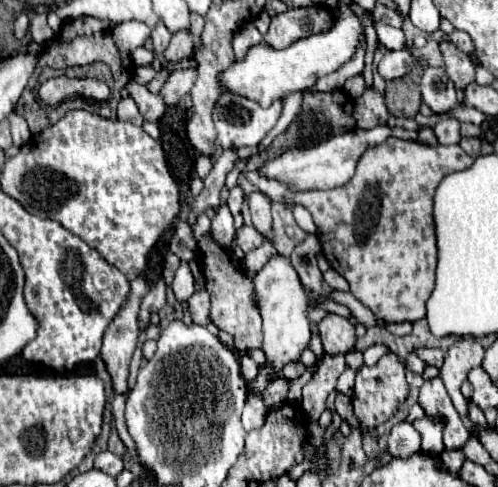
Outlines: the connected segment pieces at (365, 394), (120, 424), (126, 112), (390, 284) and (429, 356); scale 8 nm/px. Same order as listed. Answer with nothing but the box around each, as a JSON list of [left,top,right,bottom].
[[353,351,409,429],[112,395,139,462],[117,97,145,127],[243,137,473,323],[415,349,445,367]]

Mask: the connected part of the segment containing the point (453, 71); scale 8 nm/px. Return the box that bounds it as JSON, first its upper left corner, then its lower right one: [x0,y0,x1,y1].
[441,43,475,91]

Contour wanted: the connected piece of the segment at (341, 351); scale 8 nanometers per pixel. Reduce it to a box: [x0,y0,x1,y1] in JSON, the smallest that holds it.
[319,313,357,355]

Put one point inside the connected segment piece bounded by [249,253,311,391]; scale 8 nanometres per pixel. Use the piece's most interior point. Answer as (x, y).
(281, 299)

